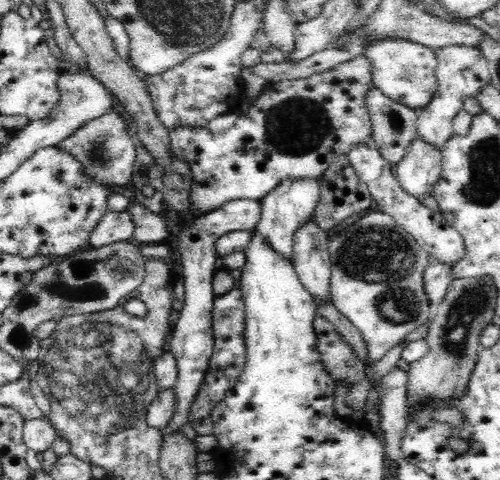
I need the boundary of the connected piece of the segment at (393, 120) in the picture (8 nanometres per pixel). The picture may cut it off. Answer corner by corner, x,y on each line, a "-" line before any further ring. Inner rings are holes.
377,88
367,92
365,103
373,121
372,144
395,166
418,136
418,110
394,101

